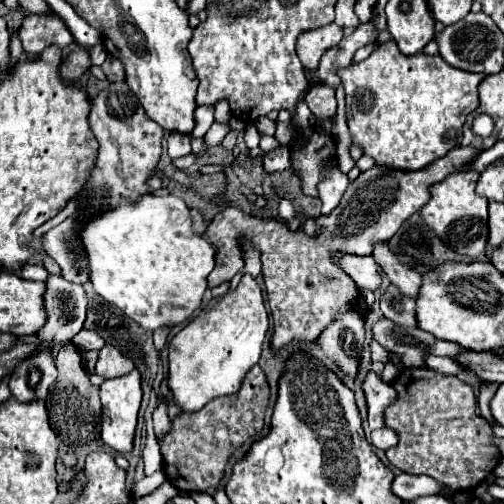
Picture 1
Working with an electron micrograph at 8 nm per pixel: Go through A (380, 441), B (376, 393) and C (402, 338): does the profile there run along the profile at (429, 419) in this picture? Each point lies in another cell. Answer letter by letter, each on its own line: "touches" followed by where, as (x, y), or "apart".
A: touches (397, 434)
B: touches (390, 404)
C: touches (414, 367)

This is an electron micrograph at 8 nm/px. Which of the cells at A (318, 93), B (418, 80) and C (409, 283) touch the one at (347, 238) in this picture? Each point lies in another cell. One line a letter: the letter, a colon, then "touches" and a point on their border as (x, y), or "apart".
A: apart
B: touches (420, 168)
C: touches (376, 245)

